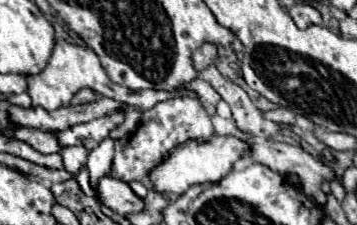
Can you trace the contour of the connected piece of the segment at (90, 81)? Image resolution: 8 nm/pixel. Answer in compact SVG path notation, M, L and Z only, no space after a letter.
M57 39L55 41L55 47L53 47L53 53L49 57L49 63L45 65L45 69L37 75L27 75L27 81L29 81L29 87L31 87L31 99L33 99L33 107L43 107L47 111L53 111L53 109L59 109L63 105L69 105L71 97L79 91L79 89L92 89L100 96L108 97L125 103L128 106L134 108L140 108L142 110L151 109L153 105L157 105L159 101L165 101L165 99L171 99L175 95L193 95L195 93L189 93L189 91L183 91L183 89L173 89L173 91L153 91L153 89L131 91L127 87L121 87L117 83L113 83L105 69L101 67L99 63L99 57L93 53L93 49L89 47L83 47L83 45L75 45L75 43L69 43L65 39Z

